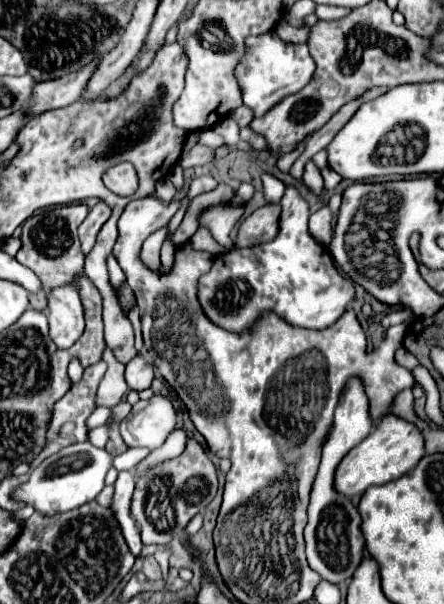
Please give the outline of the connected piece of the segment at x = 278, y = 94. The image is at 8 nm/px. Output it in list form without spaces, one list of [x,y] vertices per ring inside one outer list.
[[[268,31],[246,39],[246,53],[236,65],[234,77],[238,81],[244,105],[254,111],[254,117],[264,117],[284,97],[306,87],[314,75],[314,69],[316,65],[308,53],[308,45],[286,43],[276,35],[276,31]]]

